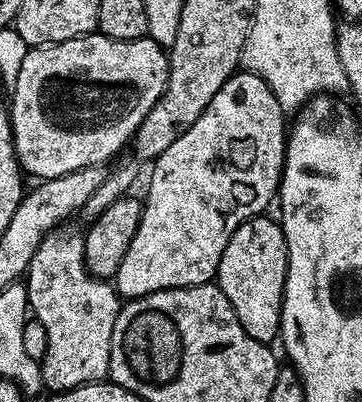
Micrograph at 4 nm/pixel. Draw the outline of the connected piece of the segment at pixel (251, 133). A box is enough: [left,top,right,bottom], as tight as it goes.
[113,70,289,300]

